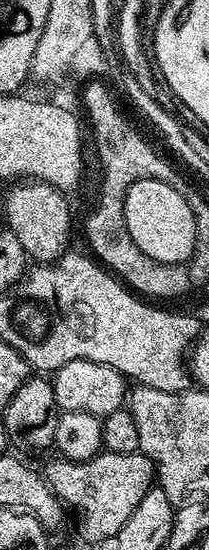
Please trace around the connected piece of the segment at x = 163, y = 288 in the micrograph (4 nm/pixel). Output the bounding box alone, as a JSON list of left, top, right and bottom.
[83,82,192,300]

